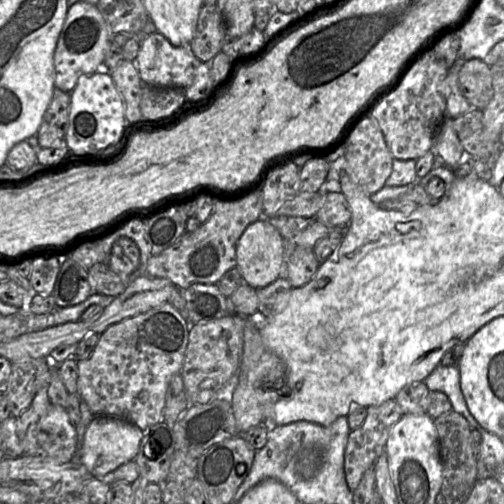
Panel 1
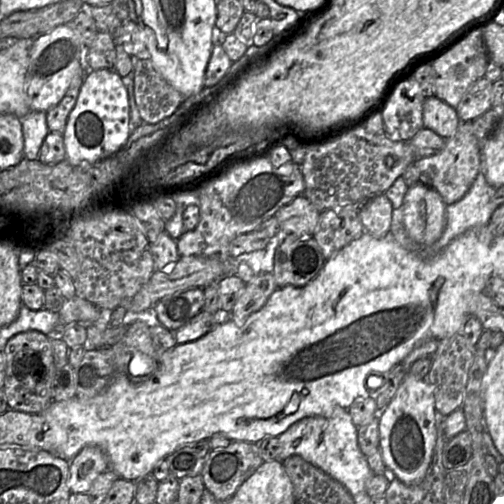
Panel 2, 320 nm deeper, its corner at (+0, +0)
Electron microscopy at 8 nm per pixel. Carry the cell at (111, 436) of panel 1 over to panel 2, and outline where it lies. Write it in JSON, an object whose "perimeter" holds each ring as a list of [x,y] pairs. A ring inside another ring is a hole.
{"perimeter":[[[85,446],[69,465],[68,487],[71,493],[87,493],[94,480],[109,469],[109,462],[98,446]]]}

